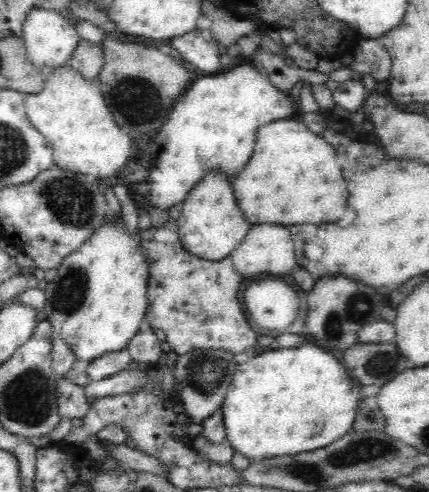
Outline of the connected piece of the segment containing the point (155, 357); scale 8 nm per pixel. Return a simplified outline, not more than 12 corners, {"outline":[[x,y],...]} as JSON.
{"outline":[[138,332],[128,345],[131,362],[156,367],[164,343]]}

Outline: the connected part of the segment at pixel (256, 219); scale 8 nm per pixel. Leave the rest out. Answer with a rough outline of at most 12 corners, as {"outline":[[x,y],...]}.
{"outline":[[301,122],[262,126],[230,178],[250,226],[336,222],[349,189]]}

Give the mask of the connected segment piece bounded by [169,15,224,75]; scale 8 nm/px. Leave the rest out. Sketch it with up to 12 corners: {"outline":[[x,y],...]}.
{"outline":[[202,15],[196,29],[172,38],[200,74],[224,71],[219,42]]}

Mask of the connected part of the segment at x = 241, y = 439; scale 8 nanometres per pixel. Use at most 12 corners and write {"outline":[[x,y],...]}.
{"outline":[[319,346],[237,365],[225,444],[252,462],[326,448],[360,392]]}

